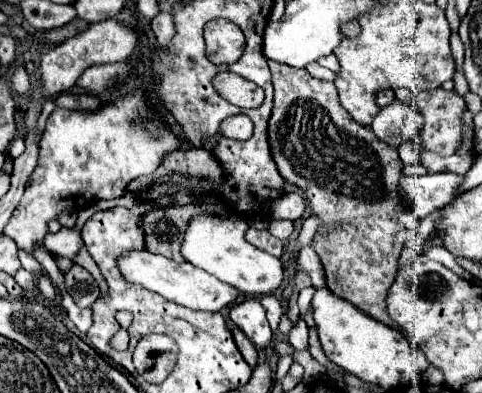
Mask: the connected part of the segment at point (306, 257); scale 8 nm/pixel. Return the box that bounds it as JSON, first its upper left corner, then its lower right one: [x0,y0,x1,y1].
[299,246,325,286]

